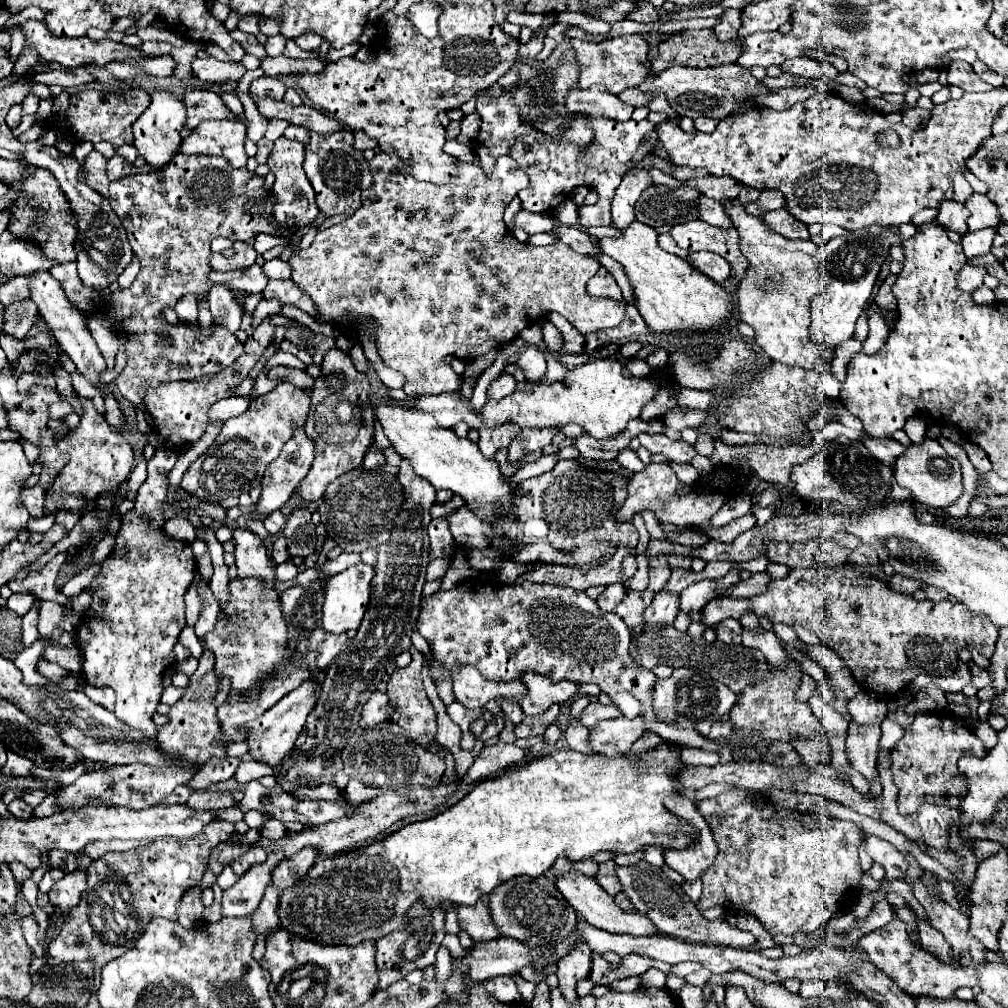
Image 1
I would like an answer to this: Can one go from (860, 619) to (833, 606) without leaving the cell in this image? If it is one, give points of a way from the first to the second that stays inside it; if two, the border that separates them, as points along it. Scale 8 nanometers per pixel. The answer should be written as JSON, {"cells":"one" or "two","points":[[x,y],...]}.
{"cells":"one","points":[[835,614]]}

